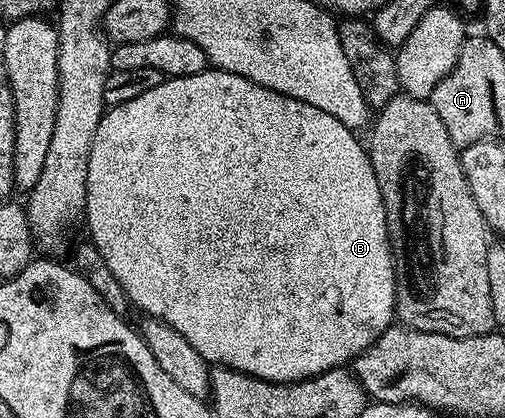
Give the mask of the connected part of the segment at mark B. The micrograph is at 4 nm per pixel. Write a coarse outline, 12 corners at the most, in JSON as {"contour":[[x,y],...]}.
{"contour":[[207,67],[106,108],[130,306],[290,384],[395,321],[366,146]]}

